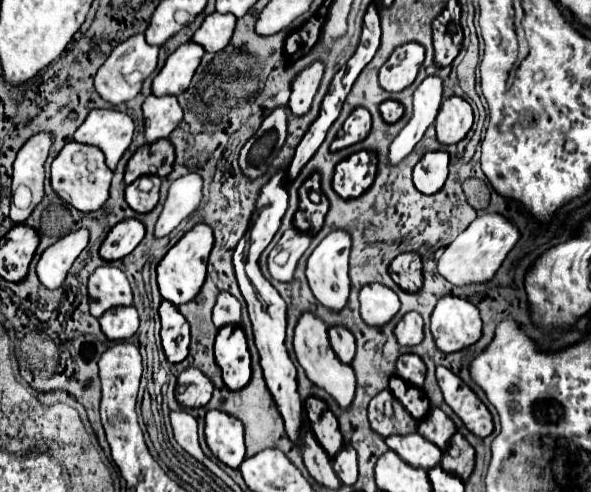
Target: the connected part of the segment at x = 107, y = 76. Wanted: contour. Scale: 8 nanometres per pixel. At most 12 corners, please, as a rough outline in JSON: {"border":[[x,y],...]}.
{"border":[[143,34],[117,44],[95,76],[97,94],[109,104],[123,96],[121,76],[157,68],[159,48]]}

